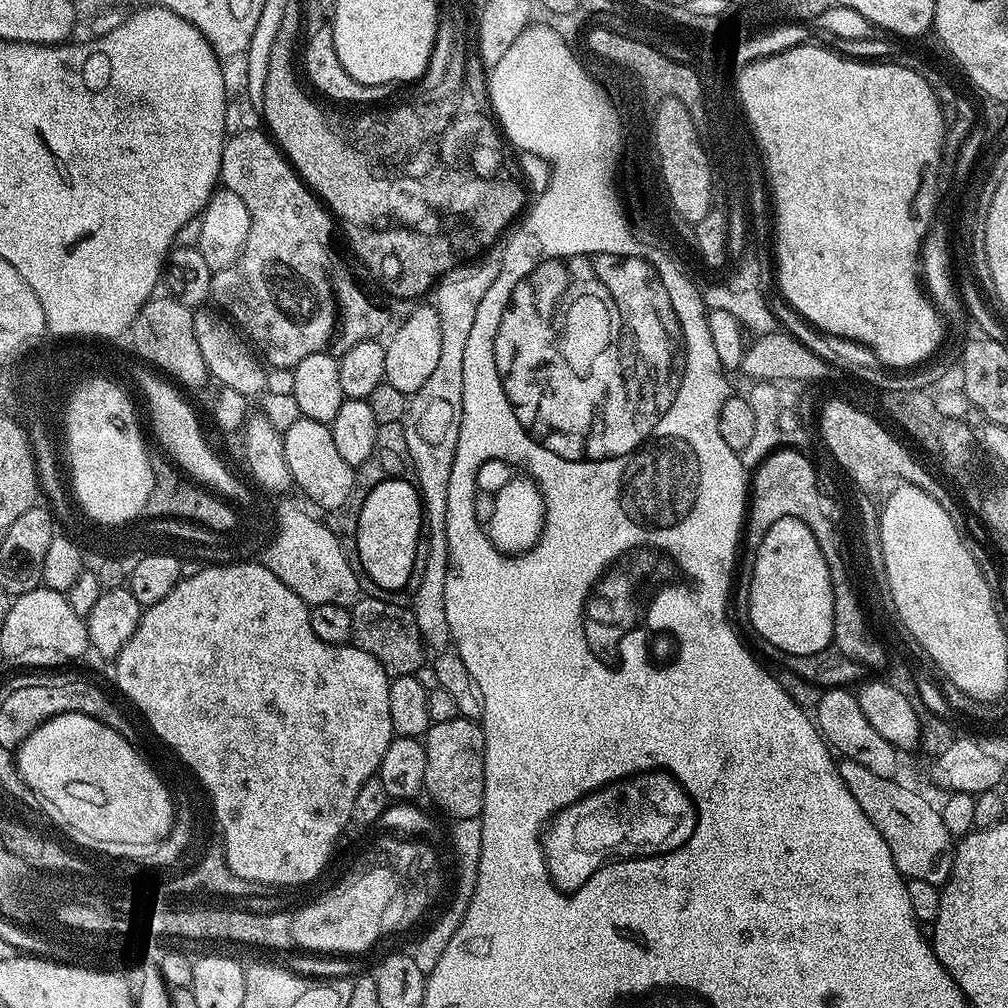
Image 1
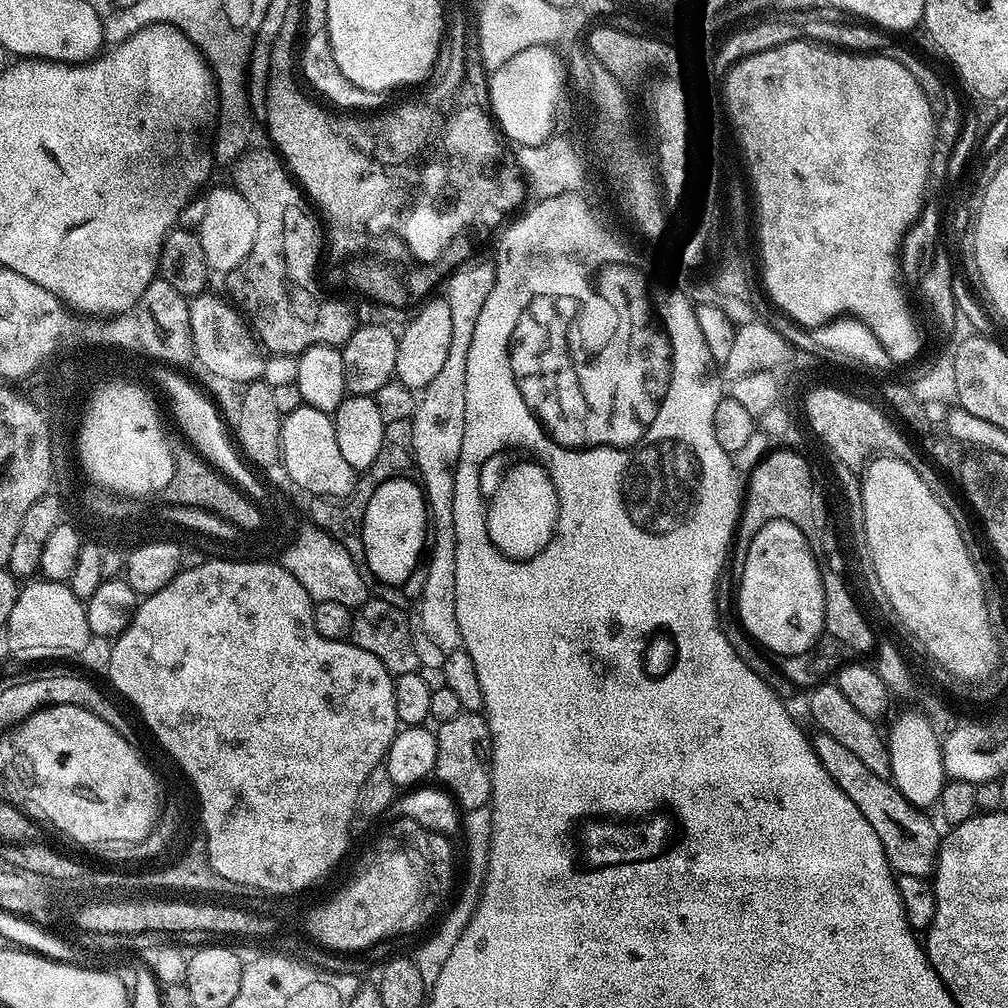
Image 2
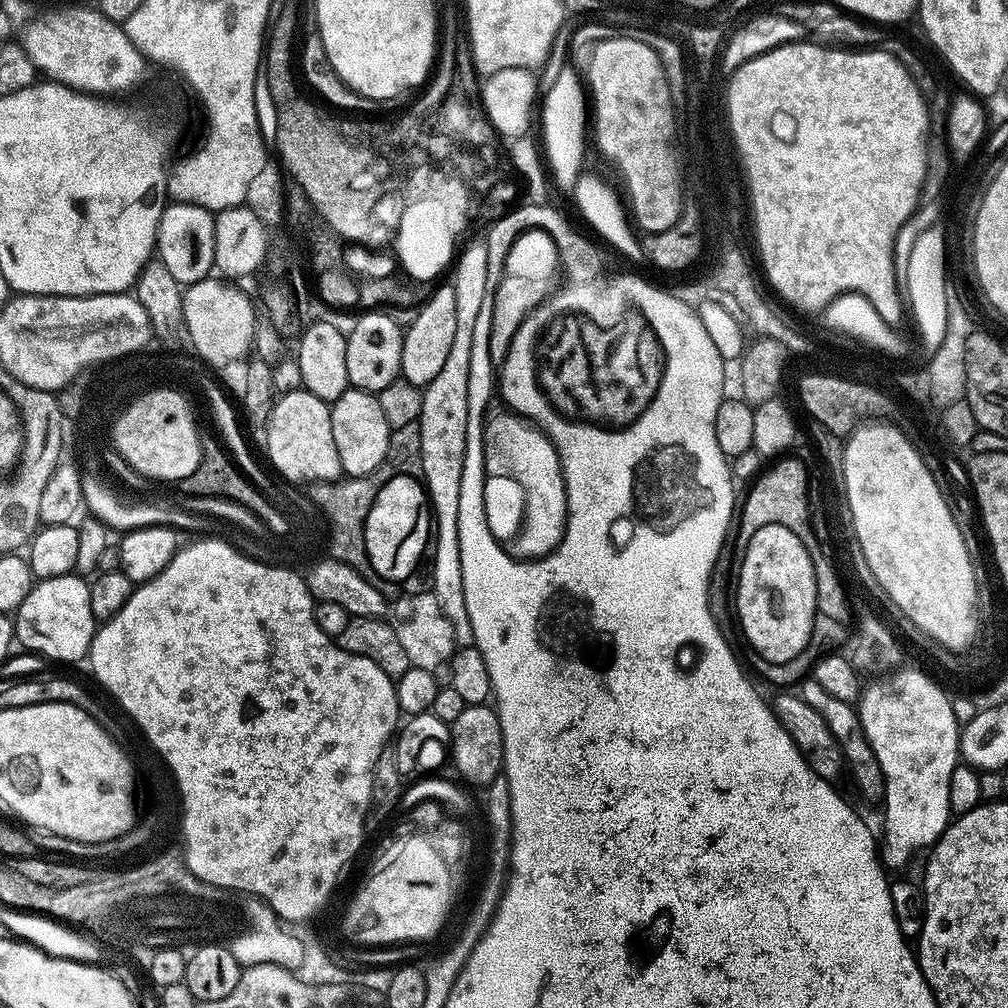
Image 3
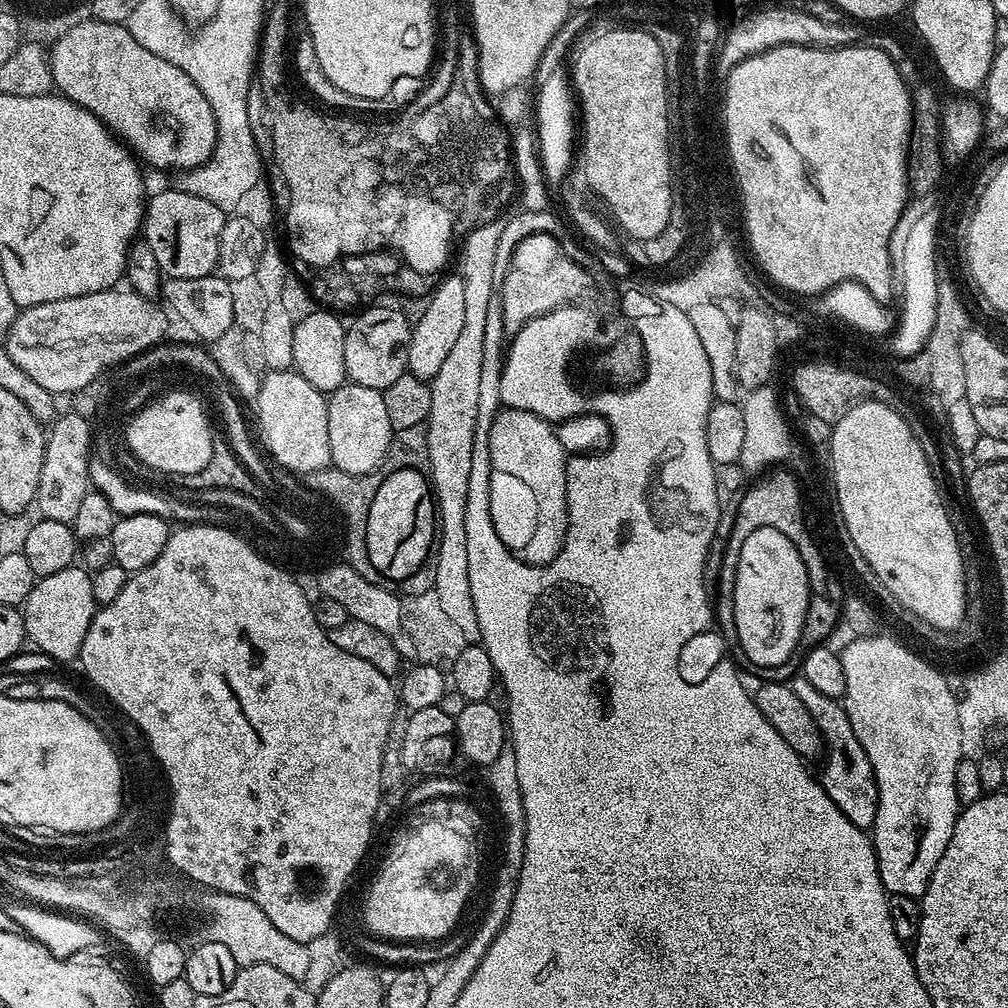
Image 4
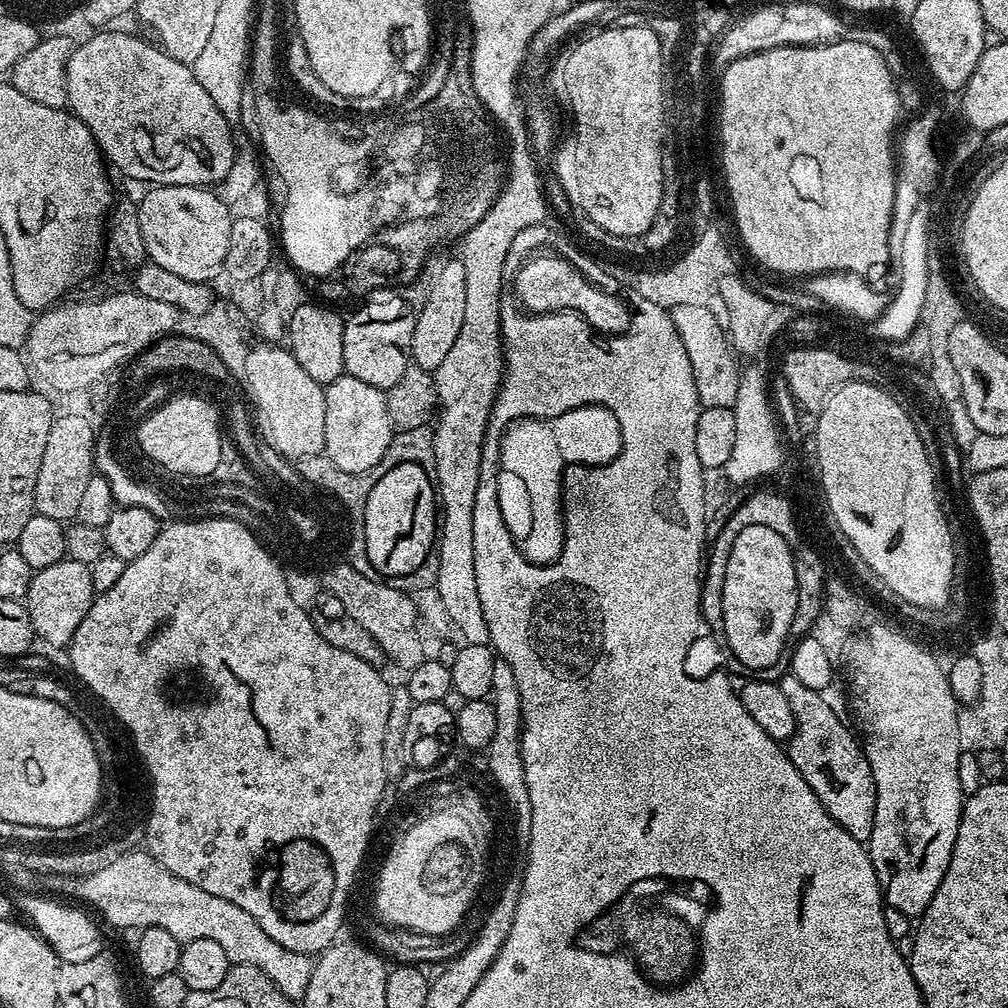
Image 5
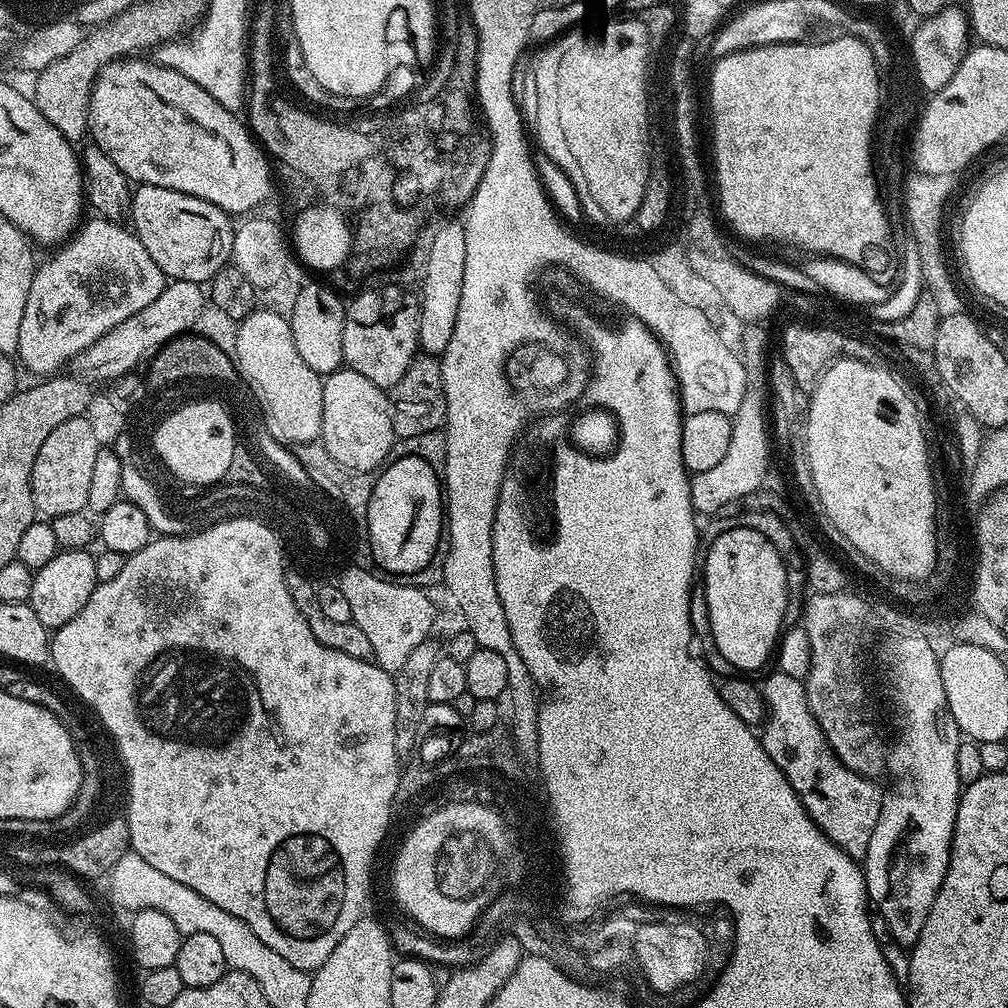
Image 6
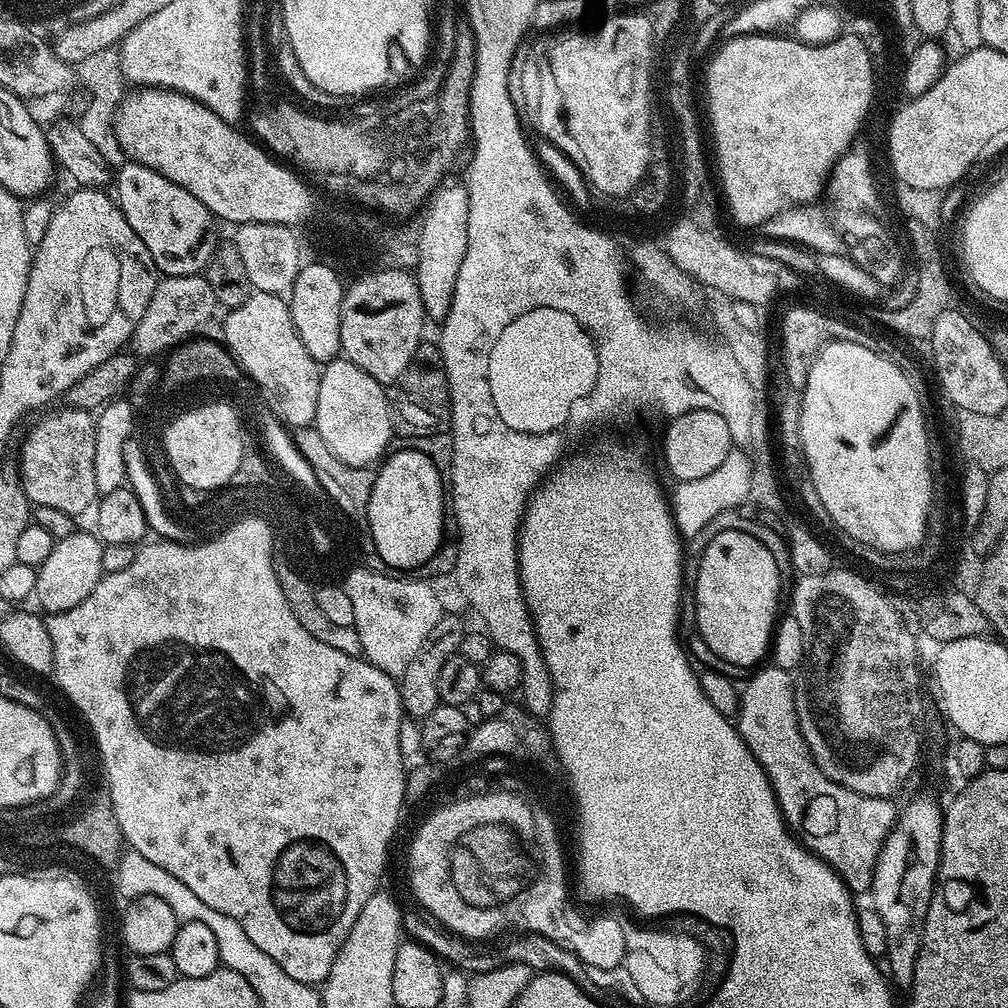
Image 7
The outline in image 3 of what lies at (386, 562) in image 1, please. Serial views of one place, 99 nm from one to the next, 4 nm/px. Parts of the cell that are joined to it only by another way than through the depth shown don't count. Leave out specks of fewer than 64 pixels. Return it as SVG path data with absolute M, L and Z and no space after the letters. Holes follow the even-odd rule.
M395 476L378 490L374 506L364 523L366 554L370 566L382 578L404 582L416 568L420 555L430 544L430 501L421 481L415 476Z

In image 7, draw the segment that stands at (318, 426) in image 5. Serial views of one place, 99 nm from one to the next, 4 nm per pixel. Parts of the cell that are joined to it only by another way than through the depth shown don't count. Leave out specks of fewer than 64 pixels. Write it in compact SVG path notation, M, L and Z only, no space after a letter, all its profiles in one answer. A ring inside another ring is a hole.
M253 291L242 305L231 309L226 316L222 343L232 353L241 371L256 384L268 408L289 429L309 427L315 421L318 410L318 386L322 368L318 361L310 358L306 346L302 346L302 338L298 338L294 322L290 318L287 299L267 292Z

